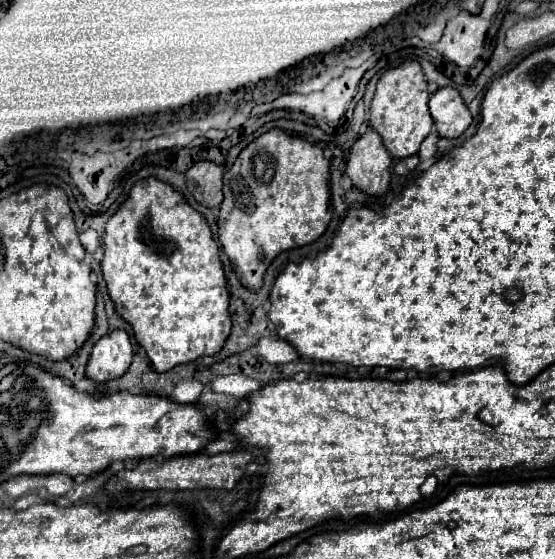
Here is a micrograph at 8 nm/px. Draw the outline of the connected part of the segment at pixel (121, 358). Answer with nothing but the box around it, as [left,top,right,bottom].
[86,329,132,383]

